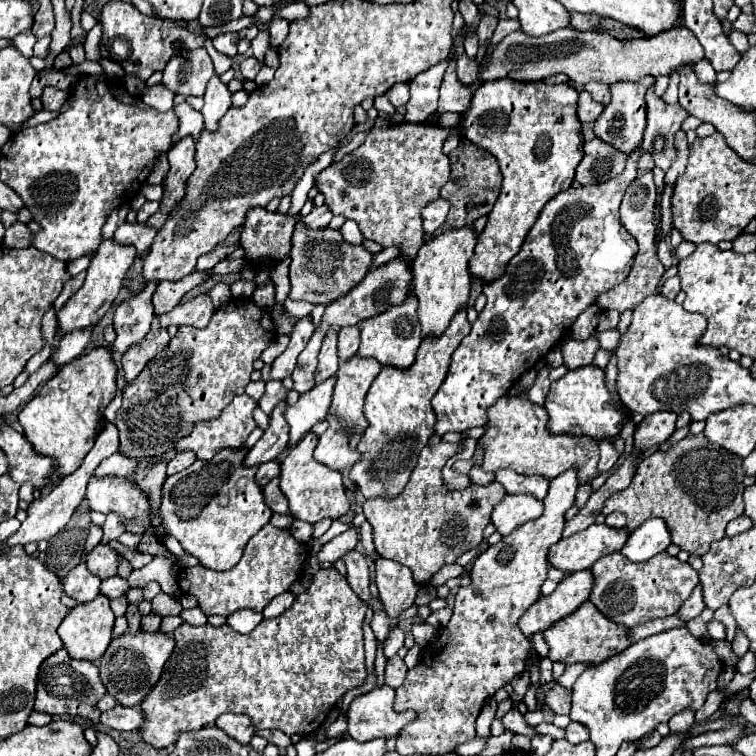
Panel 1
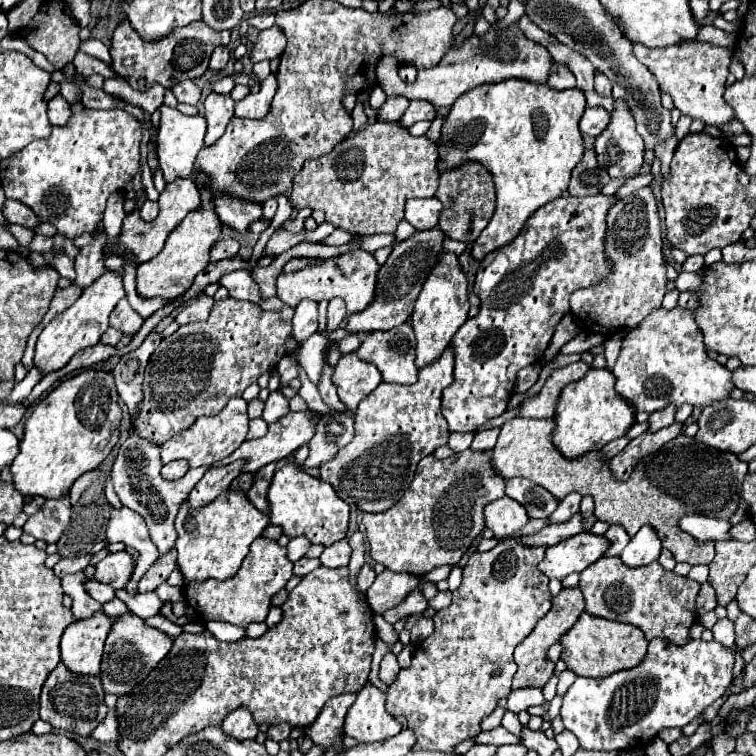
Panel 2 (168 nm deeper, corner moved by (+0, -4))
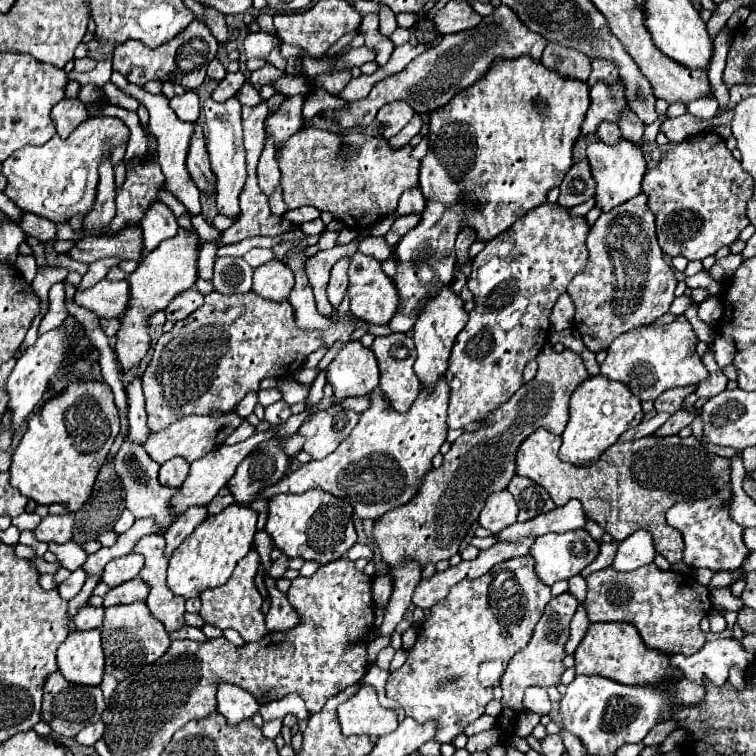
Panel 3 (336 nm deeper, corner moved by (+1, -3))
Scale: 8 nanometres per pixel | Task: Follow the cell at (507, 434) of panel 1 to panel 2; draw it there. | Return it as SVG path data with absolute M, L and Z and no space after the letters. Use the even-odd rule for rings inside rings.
M514 417L506 421L500 429L498 443L494 447L494 469L504 479L526 477L536 485L548 489L556 499L564 499L568 493L576 491L580 495L590 495L594 499L594 515L608 525L620 525L630 537L642 525L650 525L664 549L674 553L676 563L710 563L714 559L714 545L698 545L688 533L678 527L678 519L686 513L702 513L716 519L730 519L738 507L742 479L748 473L748 465L740 461L734 453L722 453L692 437L678 435L670 443L662 445L656 453L646 455L638 461L628 481L616 481L610 471L610 459L602 451L590 451L580 459L568 461L552 445L552 419L522 419Z

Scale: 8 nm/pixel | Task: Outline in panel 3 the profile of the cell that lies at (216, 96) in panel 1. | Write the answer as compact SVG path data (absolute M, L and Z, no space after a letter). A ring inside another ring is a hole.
M233 96L225 102L215 102L207 98L203 102L205 126L207 126L207 152L211 168L217 176L217 210L225 216L239 216L239 192L245 186L245 146L243 146L243 128L241 128L241 104Z

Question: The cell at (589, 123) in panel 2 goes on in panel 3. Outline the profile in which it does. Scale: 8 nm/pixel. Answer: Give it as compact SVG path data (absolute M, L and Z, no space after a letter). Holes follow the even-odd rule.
M601 122L599 128L595 130L595 134L607 144L617 144L621 140L621 132L615 122Z

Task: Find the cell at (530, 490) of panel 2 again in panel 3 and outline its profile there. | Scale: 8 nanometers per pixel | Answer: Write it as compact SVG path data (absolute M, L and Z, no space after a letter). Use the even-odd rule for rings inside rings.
M515 476L509 482L507 490L515 496L515 502L519 506L519 522L527 522L527 520L555 508L547 490L541 488L539 484L535 484L533 480L529 480L529 478Z

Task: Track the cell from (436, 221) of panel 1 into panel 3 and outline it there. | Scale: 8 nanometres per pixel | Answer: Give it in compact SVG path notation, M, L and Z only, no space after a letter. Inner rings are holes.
M413 188L411 192L403 192L403 196L399 198L399 208L397 208L397 216L407 216L407 214L423 214L427 206L427 200L423 198L423 194L419 192L419 188Z

